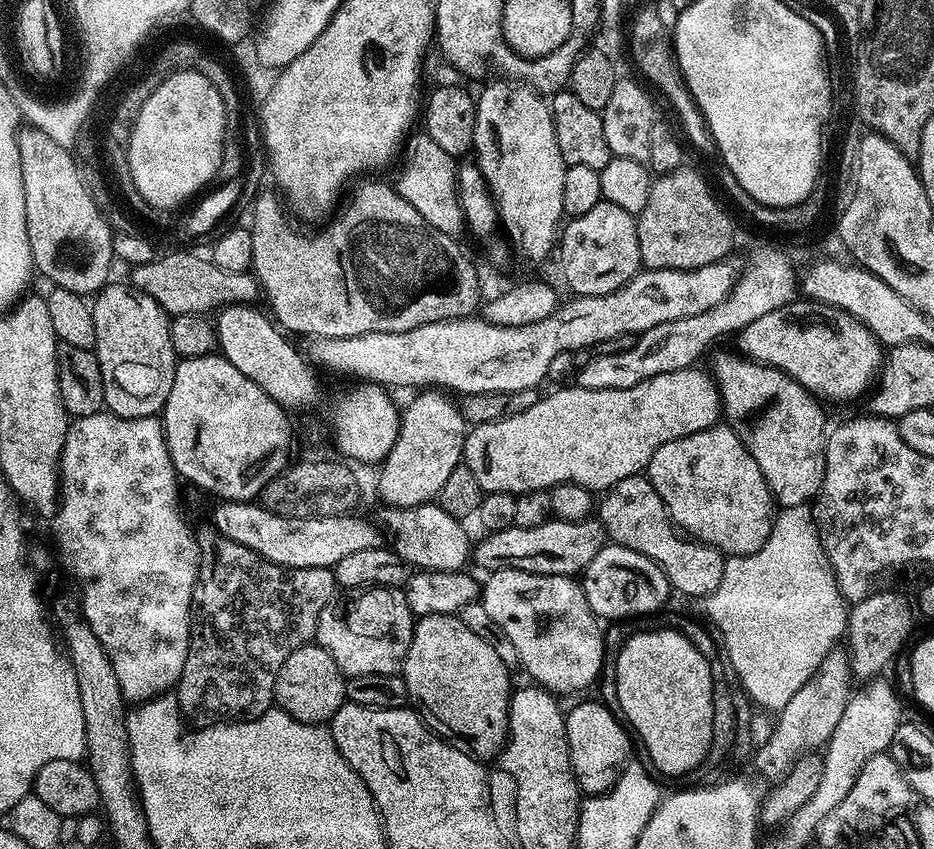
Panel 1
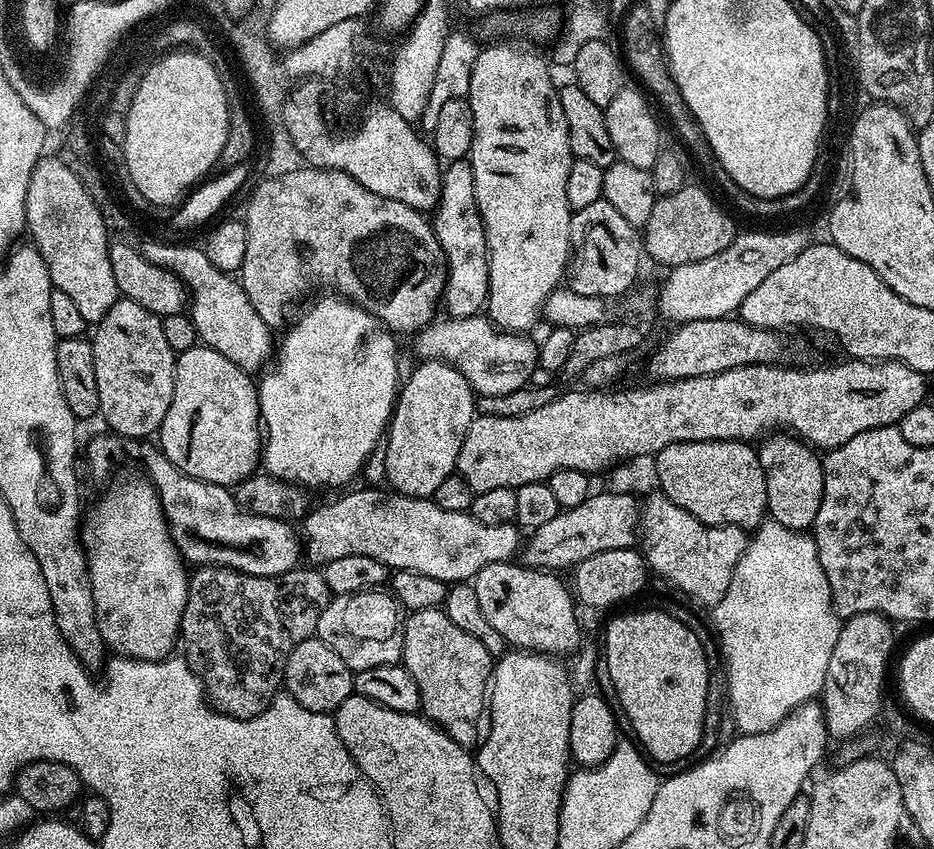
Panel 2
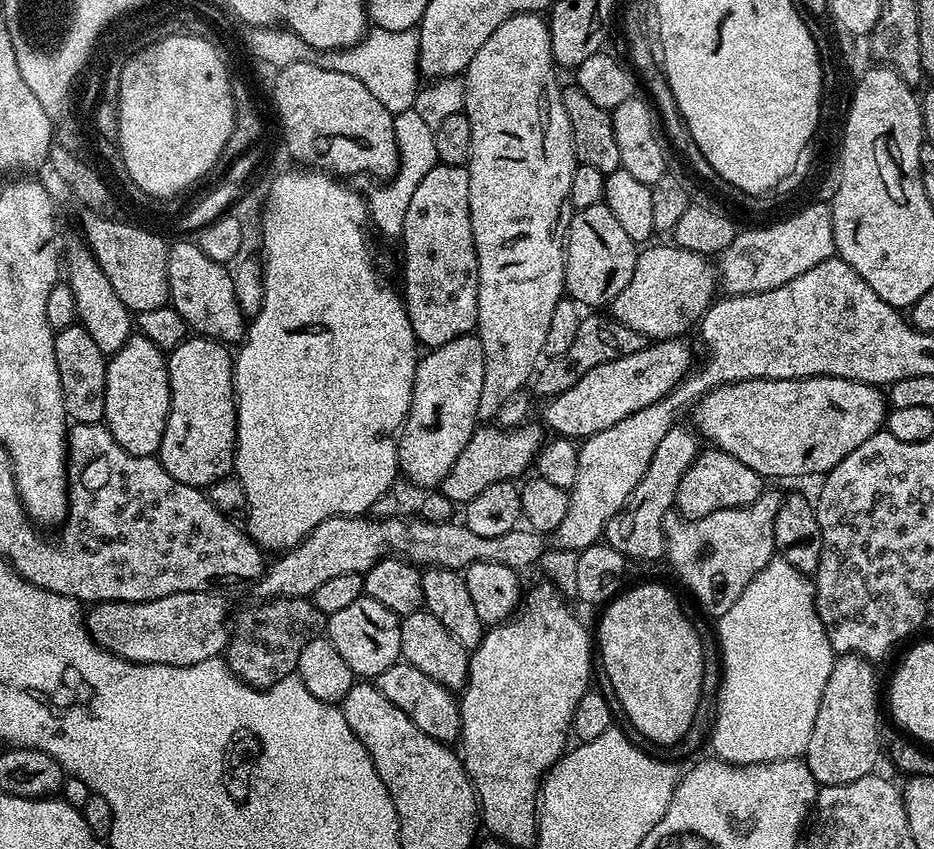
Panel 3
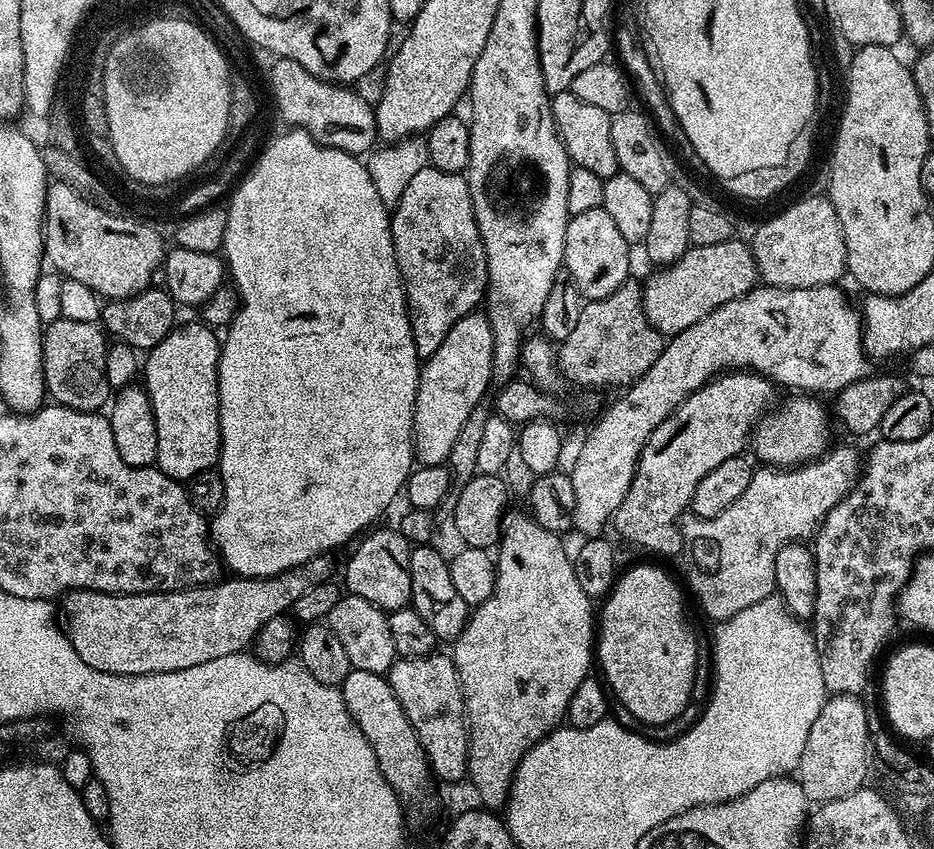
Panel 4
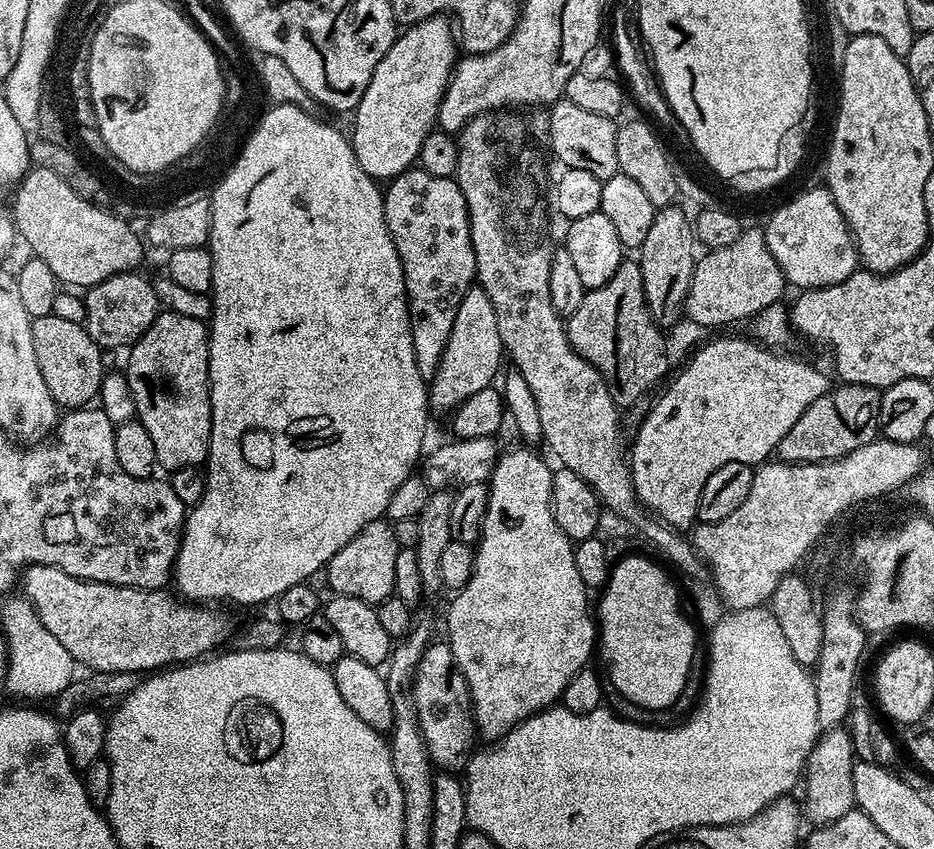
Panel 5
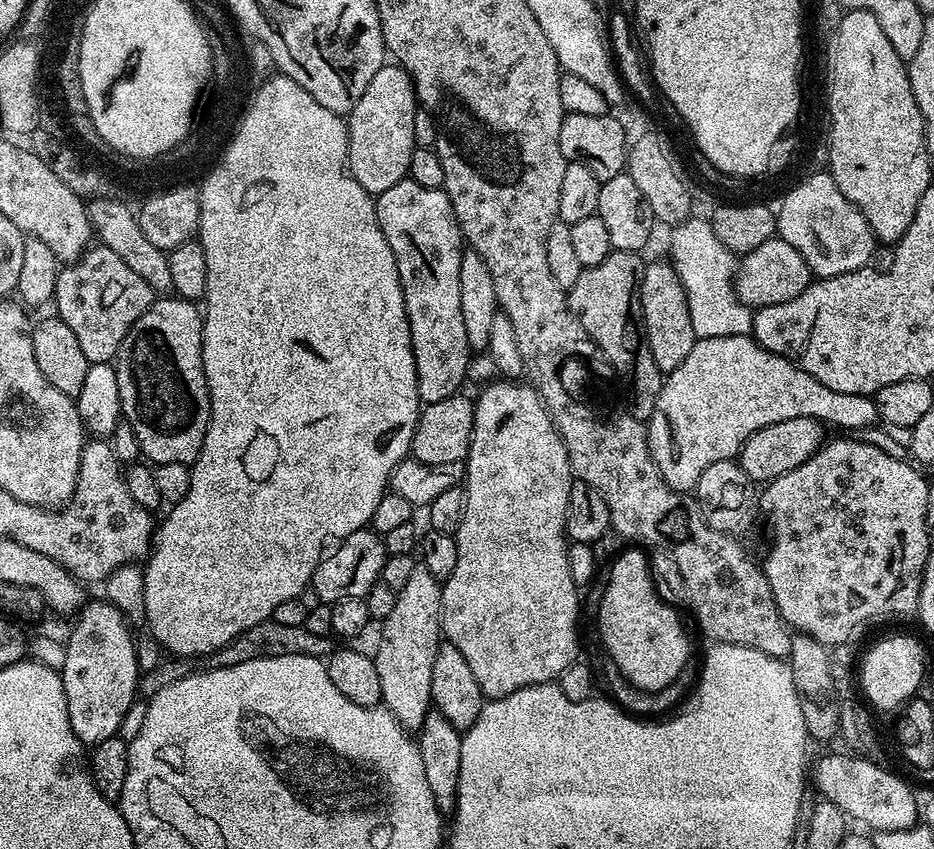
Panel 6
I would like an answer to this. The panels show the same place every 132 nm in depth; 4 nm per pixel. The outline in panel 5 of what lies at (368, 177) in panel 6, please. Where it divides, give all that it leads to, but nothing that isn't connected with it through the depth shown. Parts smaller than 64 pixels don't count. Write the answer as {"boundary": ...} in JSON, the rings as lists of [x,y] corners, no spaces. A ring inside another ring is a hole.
{"boundary":[[[438,15],[407,25],[402,34],[397,35],[390,50],[386,50],[382,62],[378,62],[358,106],[354,109],[356,121],[352,124],[352,132],[350,131],[350,143],[358,158],[358,166],[362,166],[362,170],[366,170],[366,174],[377,182],[391,181],[393,176],[400,176],[413,167],[420,159],[422,142],[426,142],[437,123],[444,89],[458,61],[458,44],[454,39],[453,25],[448,25],[444,20],[447,19],[443,15]]]}

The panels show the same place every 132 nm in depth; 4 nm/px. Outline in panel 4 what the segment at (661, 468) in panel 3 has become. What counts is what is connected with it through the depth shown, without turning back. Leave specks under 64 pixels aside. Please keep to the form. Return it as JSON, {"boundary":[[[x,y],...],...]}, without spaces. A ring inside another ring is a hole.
{"boundary":[[[729,370],[703,384],[697,392],[690,394],[686,402],[679,404],[650,434],[644,447],[642,459],[638,462],[634,478],[630,482],[630,490],[622,502],[622,506],[614,517],[614,528],[621,532],[632,544],[645,548],[648,552],[661,552],[664,556],[672,556],[682,548],[681,520],[689,511],[694,490],[698,490],[698,482],[714,470],[714,466],[722,466],[726,458],[741,455],[749,447],[750,437],[762,417],[773,407],[773,381],[751,370]]]}

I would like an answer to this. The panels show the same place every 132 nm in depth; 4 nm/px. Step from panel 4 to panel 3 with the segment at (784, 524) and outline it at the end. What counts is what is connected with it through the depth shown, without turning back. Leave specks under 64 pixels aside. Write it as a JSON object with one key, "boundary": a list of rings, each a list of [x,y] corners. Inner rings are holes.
{"boundary":[[[771,490],[765,491],[747,508],[723,508],[709,516],[697,520],[689,520],[675,511],[670,511],[664,519],[664,546],[666,560],[676,567],[678,575],[684,579],[684,584],[696,595],[696,600],[704,608],[709,608],[713,614],[727,610],[740,595],[740,590],[748,584],[749,580],[773,559],[774,526],[776,515],[780,509],[781,497],[775,496]]]}

